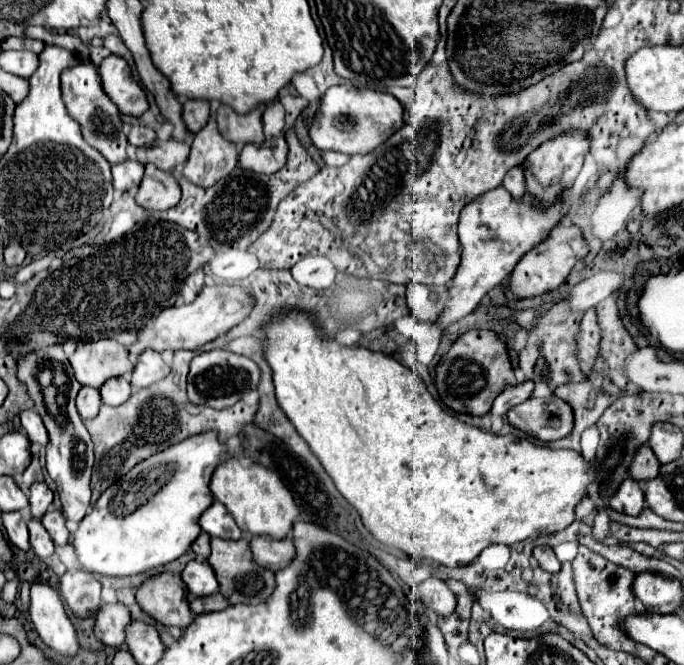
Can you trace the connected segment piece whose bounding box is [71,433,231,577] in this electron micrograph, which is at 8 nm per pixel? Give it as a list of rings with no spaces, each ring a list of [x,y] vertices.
[[[203,433],[197,437],[185,439],[183,443],[177,443],[175,447],[169,447],[159,455],[153,455],[153,459],[147,459],[135,465],[127,473],[127,477],[119,479],[119,483],[111,485],[99,497],[93,511],[85,515],[85,519],[79,523],[79,529],[73,533],[71,543],[75,547],[81,569],[87,573],[105,575],[105,577],[131,577],[131,575],[157,569],[159,565],[171,563],[179,559],[183,553],[187,553],[191,543],[201,533],[201,527],[199,527],[201,513],[213,503],[213,495],[209,491],[209,479],[223,455],[229,457],[231,453],[227,453],[225,445],[217,441],[217,435]]]

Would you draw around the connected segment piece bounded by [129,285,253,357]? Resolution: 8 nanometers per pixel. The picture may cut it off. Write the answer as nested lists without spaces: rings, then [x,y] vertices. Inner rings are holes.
[[[215,285],[215,287],[203,287],[195,301],[191,303],[181,303],[173,305],[165,311],[161,311],[155,319],[153,325],[147,325],[145,329],[139,331],[137,341],[129,347],[129,353],[141,355],[145,349],[153,351],[167,351],[167,349],[199,349],[205,343],[217,339],[219,335],[225,335],[231,327],[241,323],[249,311],[251,311],[253,299],[239,287],[229,287],[229,285]],[[249,307],[249,311],[247,311]]]

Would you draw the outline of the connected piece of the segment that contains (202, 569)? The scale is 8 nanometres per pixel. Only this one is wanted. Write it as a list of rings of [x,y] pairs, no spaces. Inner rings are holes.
[[[189,561],[183,571],[183,581],[185,581],[189,593],[195,597],[207,597],[207,595],[213,595],[219,591],[219,583],[207,561],[203,561],[203,563]]]

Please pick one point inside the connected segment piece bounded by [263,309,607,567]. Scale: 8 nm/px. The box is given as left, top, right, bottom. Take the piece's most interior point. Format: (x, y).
(422, 480)

